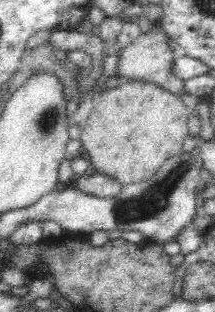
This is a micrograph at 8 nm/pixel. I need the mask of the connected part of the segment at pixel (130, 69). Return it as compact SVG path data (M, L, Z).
M156 25L148 33L142 33L132 44L126 44L117 53L118 56L116 76L117 80L138 80L146 83L154 83L169 90L175 95L183 91L183 80L180 80L174 73L170 73L172 60L175 56L168 49L169 36L164 32L161 25Z

